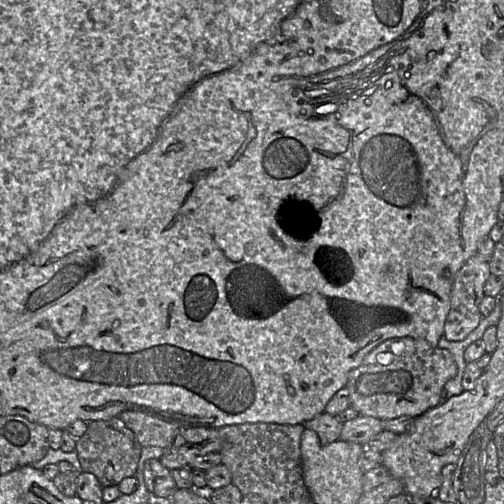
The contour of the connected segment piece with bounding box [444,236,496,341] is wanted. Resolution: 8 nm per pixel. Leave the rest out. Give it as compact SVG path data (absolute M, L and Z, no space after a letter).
M490 236L485 237L478 247L477 254L470 257L455 276L451 291L450 310L444 327L444 336L449 341L464 340L476 329L482 319L479 306L485 296L485 283L491 275L489 264L495 244L496 242Z

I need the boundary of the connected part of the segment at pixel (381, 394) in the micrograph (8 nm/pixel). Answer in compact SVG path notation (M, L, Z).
M399 337L392 338L382 342L376 348L374 348L363 360L362 364L352 370L348 377L347 387L351 397L351 406L355 408L360 415L370 416L378 418L380 420L394 419L401 416L419 417L427 410L434 408L441 404L441 393L445 384L455 377L457 374L457 364L450 351L446 349L439 348L438 346L432 346L424 340L409 338L409 337Z

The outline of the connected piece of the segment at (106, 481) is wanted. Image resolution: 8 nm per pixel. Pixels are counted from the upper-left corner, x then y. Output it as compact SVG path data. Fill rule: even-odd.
M117 416L88 422L85 433L77 439L75 451L82 470L95 475L103 487L110 487L135 476L142 445L134 432Z

